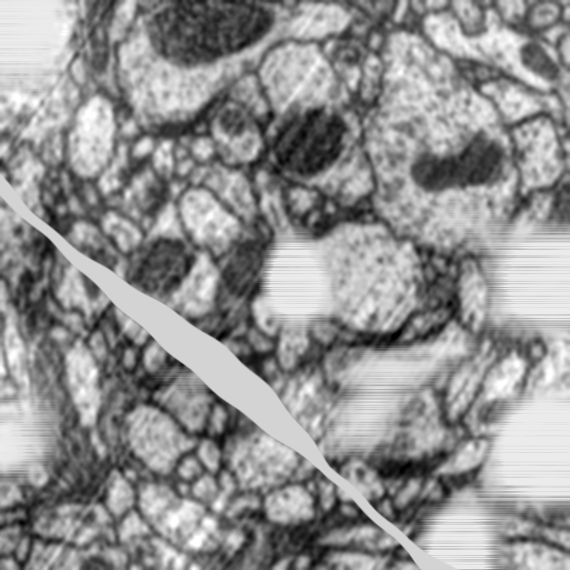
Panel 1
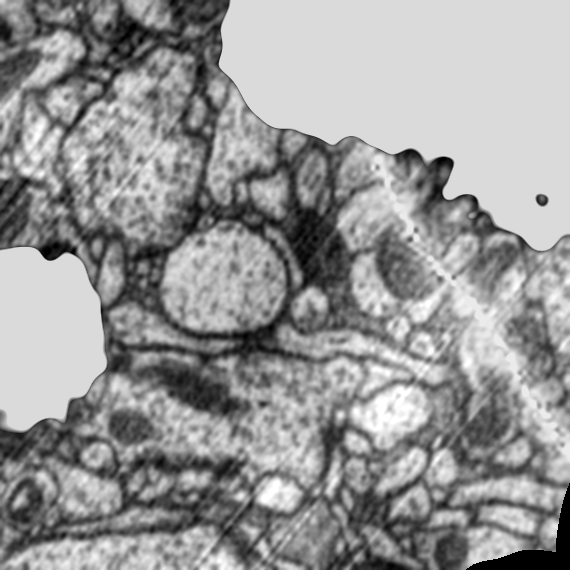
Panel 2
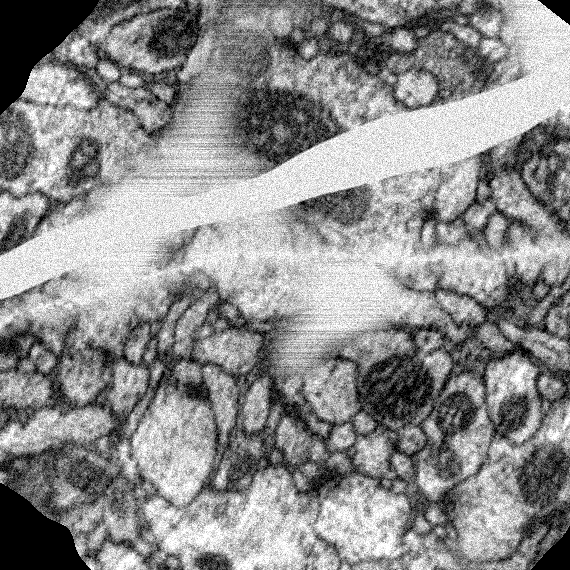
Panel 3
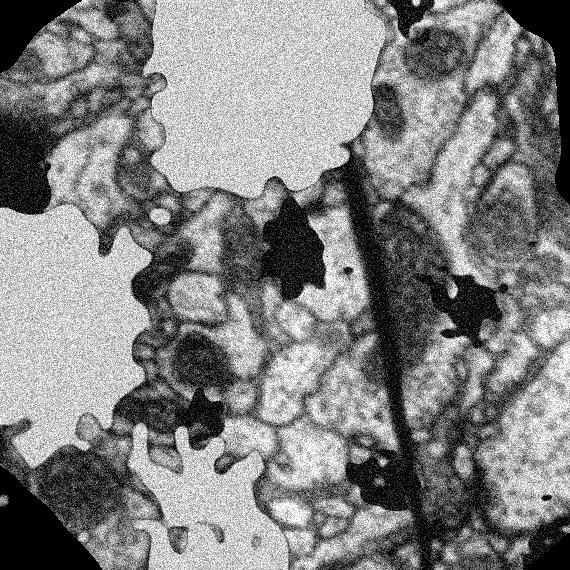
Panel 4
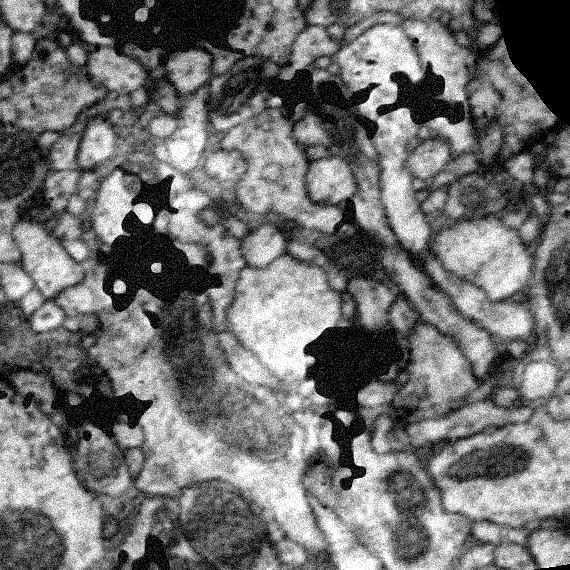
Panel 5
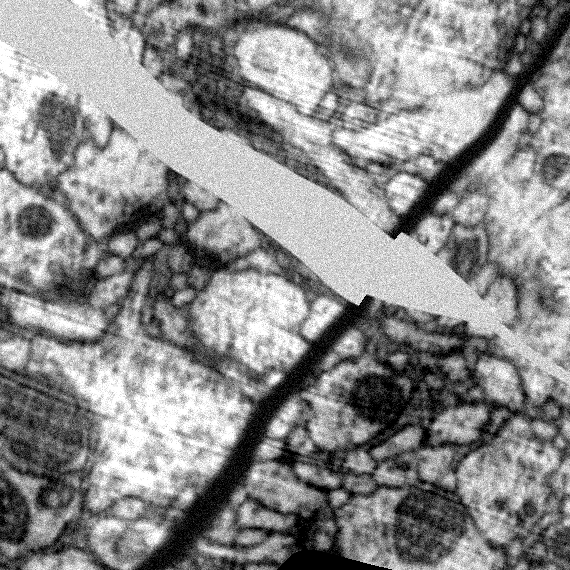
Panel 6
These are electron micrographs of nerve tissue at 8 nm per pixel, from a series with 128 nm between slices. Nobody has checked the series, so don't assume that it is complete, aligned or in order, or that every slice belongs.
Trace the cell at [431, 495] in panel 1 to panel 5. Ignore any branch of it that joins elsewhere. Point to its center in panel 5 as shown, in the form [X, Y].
[134, 459]

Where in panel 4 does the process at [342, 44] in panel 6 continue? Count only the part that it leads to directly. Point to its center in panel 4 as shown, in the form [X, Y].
[143, 180]

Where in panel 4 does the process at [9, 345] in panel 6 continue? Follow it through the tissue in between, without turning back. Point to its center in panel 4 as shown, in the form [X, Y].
[501, 152]

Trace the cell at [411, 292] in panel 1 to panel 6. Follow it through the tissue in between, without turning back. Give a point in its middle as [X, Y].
[248, 318]

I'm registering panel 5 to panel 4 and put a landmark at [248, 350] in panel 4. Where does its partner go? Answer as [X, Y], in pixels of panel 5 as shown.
[253, 199]

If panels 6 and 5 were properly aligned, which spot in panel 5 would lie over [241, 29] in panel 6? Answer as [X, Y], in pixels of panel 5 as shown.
[531, 294]

